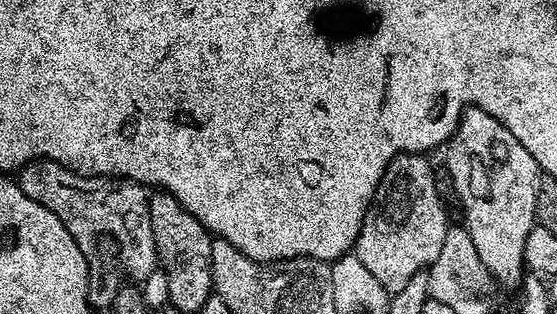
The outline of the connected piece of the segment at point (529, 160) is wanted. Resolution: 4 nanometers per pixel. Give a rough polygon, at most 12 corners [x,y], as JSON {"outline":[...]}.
{"outline":[[466,107],[444,148],[463,225],[516,288],[535,226],[535,157]]}

